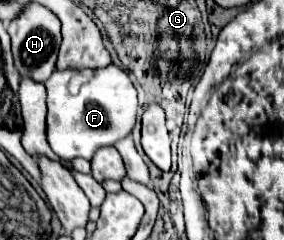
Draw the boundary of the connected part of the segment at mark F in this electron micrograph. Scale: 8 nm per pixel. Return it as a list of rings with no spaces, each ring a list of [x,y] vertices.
[[[110,63],[102,69],[86,69],[80,91],[72,95],[68,91],[68,81],[80,71],[54,71],[52,77],[44,83],[48,91],[48,143],[52,151],[72,161],[76,157],[92,159],[100,147],[112,147],[116,141],[128,137],[136,123],[138,97],[128,73]]]

